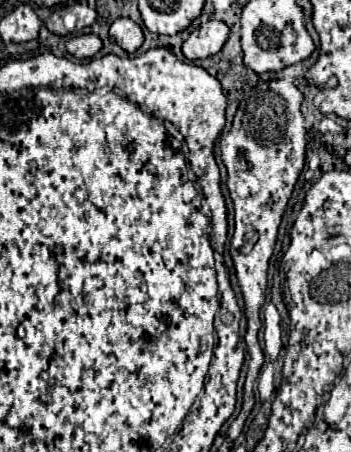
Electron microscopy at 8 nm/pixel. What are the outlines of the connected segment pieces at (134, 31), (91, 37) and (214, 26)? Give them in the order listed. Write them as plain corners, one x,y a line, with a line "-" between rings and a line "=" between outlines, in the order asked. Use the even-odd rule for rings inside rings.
130,18
114,20
110,26
110,38
114,38
114,42
126,52
136,52
144,42
142,28
=
82,34
82,36
72,36
66,42
66,50
76,56
78,60
94,58
96,52
102,48
102,40
96,34
=
208,20
188,36
188,40
182,44
182,52
188,60
202,60
214,56
226,44
228,32
230,28
224,22

